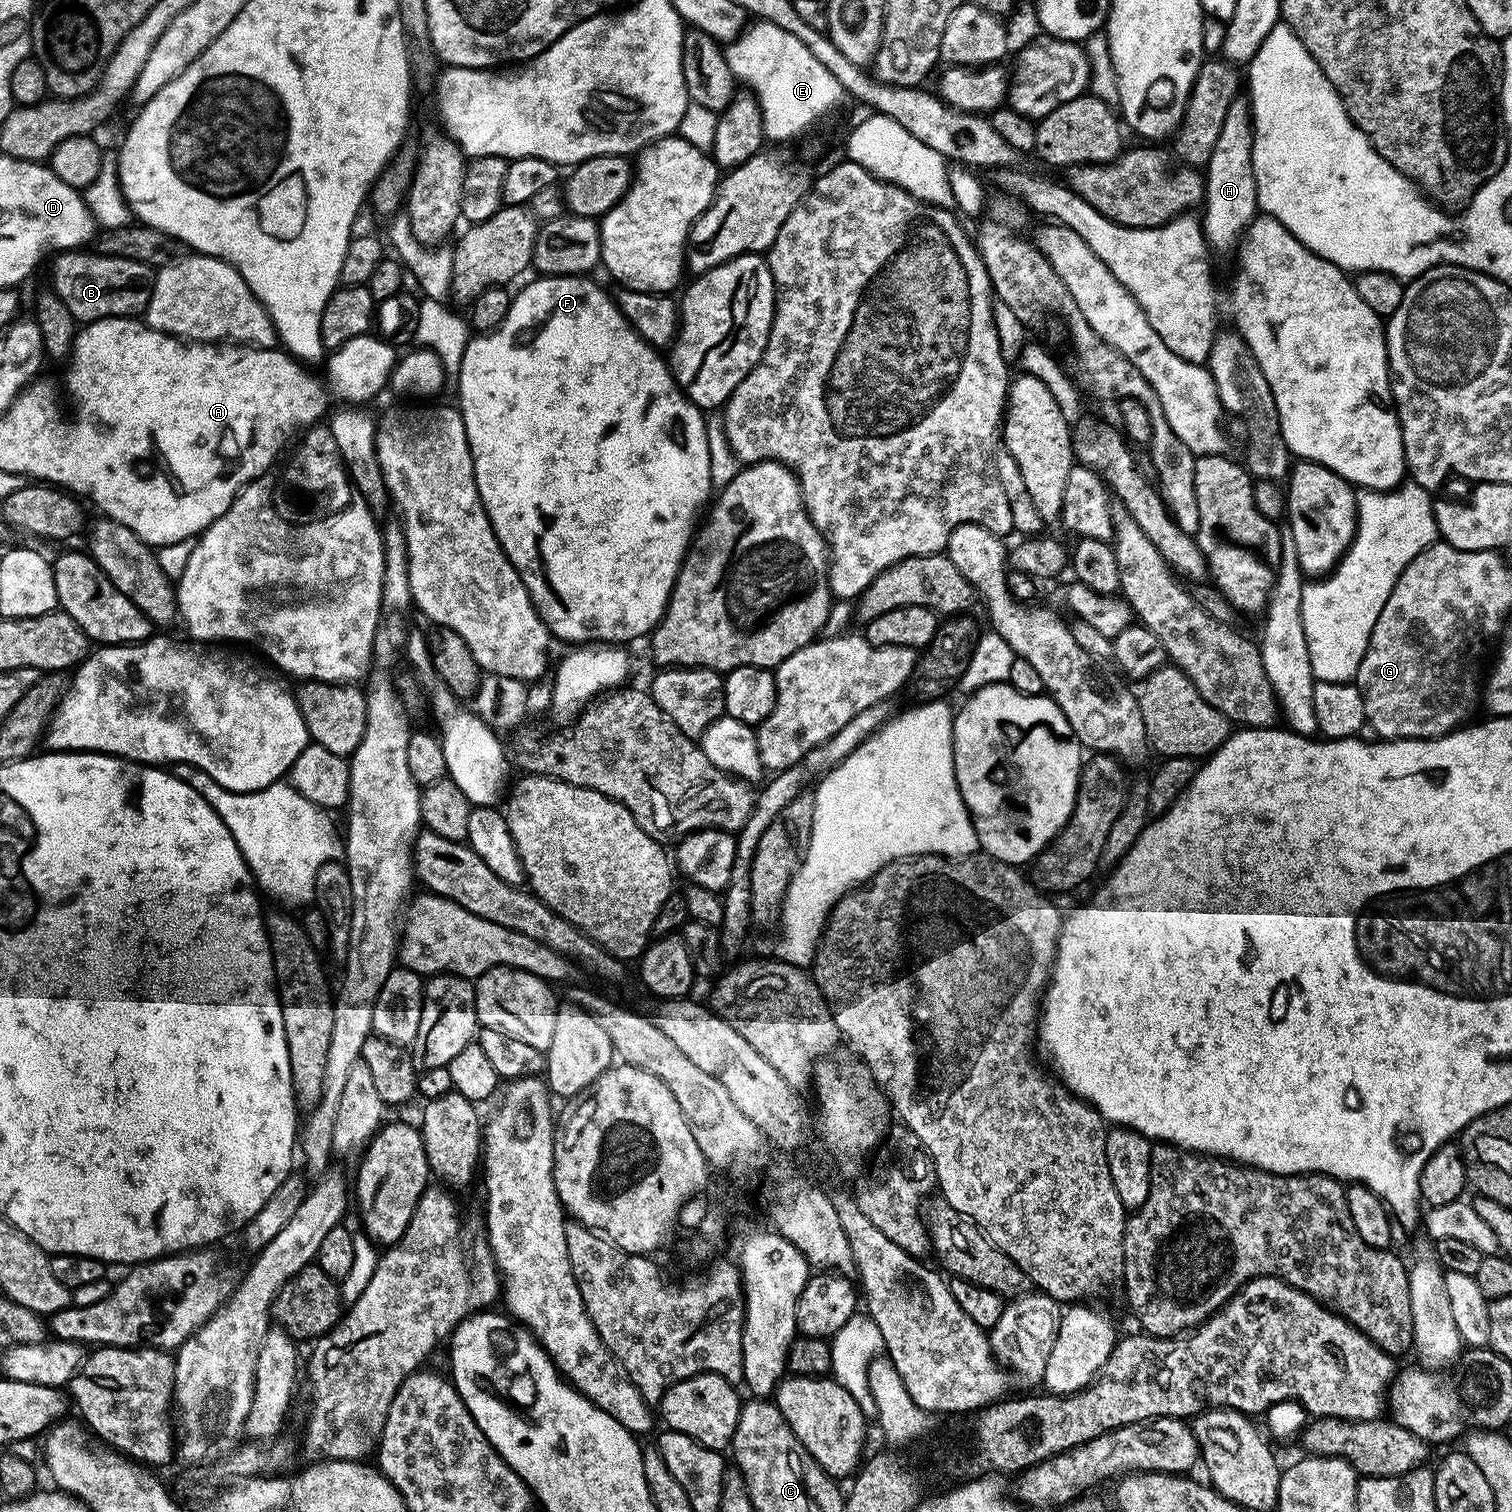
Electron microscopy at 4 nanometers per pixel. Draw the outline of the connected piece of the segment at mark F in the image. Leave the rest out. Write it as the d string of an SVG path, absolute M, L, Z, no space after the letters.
M587 275L540 276L535 279L513 295L510 310L499 328L469 339L462 358L458 407L472 451L478 494L506 558L522 578L549 633L555 639L557 636L560 640L569 640L572 646L593 642L624 646L629 643L627 640L647 637L664 617L680 563L694 539L696 515L713 495L706 416L676 385L667 359L632 329L630 322L620 313L611 291L599 288Z

